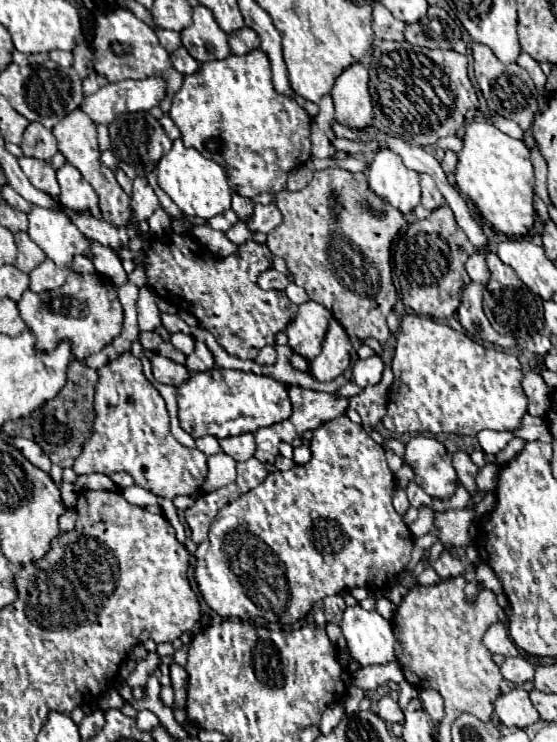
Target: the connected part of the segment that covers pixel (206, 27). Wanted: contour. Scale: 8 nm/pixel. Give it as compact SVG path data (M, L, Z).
M205 6L193 8L193 24L181 32L183 46L197 62L223 60L231 54L227 34L217 26L213 12Z

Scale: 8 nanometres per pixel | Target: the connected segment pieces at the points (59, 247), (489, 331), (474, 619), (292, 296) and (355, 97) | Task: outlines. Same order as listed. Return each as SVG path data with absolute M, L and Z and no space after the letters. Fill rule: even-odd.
M33 206L33 210L27 214L29 238L57 266L71 266L75 254L89 256L87 238L71 224L71 214L79 212L67 212L63 208L59 212L53 212Z
M471 282L465 286L463 296L461 296L461 306L457 310L457 318L459 318L461 326L467 330L467 334L471 334L479 342L497 344L501 348L515 346L513 336L501 336L489 324L489 320L483 312L483 292L485 292L483 284Z
M449 578L435 586L413 586L403 598L403 602L399 604L391 620L393 634L397 640L395 656L405 674L405 680L419 690L433 688L445 700L445 718L441 726L451 726L451 722L463 712L469 712L481 718L483 722L489 722L493 714L493 702L499 696L499 684L503 680L499 666L493 662L493 654L483 644L483 634L491 624L503 622L505 612L497 606L495 594L485 588L479 588L475 602L469 604L463 586L465 586L465 578Z
M289 284L287 286L287 290L285 290L285 294L289 296L289 300L293 302L293 304L305 304L307 300L309 300L309 296L307 296L307 292L301 288L301 286L297 286L297 284Z
M353 62L339 74L331 90L337 122L353 128L373 124L371 96L367 84L369 84L367 62Z

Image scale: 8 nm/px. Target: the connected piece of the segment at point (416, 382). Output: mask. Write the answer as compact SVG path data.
M405 316L397 334L397 352L393 358L393 386L389 388L387 414L383 426L391 432L451 432L477 436L481 430L517 430L527 412L527 398L521 388L521 364L513 354L485 348L447 324L439 324L429 316Z

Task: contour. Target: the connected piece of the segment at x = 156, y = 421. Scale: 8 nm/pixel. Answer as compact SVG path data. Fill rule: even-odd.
M131 352L121 354L121 358L99 368L99 384L95 390L95 434L85 442L81 456L75 460L73 470L77 474L113 474L127 472L135 478L135 484L147 488L155 496L173 500L179 494L193 494L201 488L207 474L207 456L201 450L191 450L175 440L169 430L169 412L165 400L155 390L155 386L145 378L141 370L141 360Z

